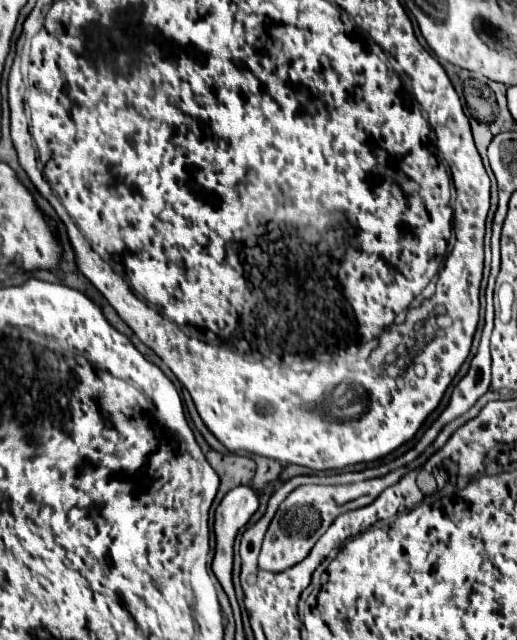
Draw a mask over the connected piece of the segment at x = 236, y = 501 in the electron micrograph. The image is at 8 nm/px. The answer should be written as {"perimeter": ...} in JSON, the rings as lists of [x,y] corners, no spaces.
{"perimeter":[[[243,485],[239,489],[233,489],[231,493],[227,493],[223,497],[223,501],[219,503],[217,511],[215,511],[215,537],[217,537],[217,545],[215,545],[215,557],[213,557],[213,563],[211,563],[211,569],[215,573],[215,577],[219,579],[221,587],[225,589],[229,601],[231,601],[231,607],[233,607],[233,615],[235,615],[235,621],[241,623],[241,613],[239,613],[239,605],[237,605],[237,599],[235,599],[235,591],[233,591],[233,581],[231,581],[231,569],[233,569],[233,543],[235,543],[235,537],[237,537],[237,531],[251,519],[251,515],[259,509],[259,495],[253,487],[249,485]]]}

